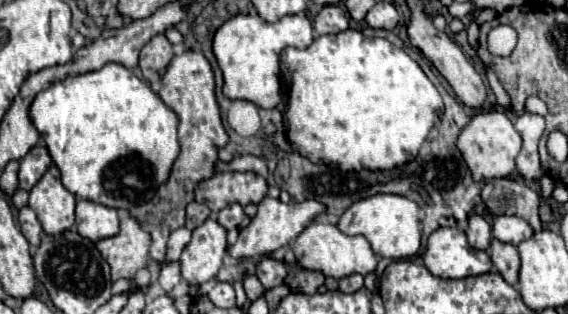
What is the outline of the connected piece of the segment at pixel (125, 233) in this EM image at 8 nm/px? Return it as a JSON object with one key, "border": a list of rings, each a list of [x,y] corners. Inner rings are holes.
{"border":[[[124,214],[120,220],[120,232],[112,238],[96,242],[102,258],[108,260],[112,268],[112,280],[132,278],[136,270],[148,264],[148,250],[152,238],[130,214]]]}

